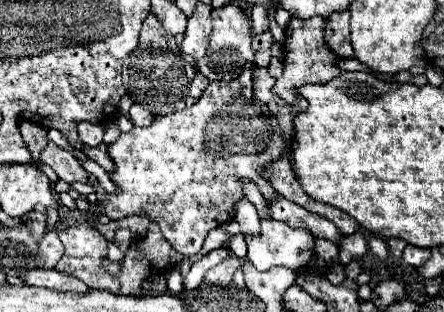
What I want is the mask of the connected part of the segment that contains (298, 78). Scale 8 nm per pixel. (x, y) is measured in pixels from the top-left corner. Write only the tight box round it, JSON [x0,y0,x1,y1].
[272,17,342,107]

